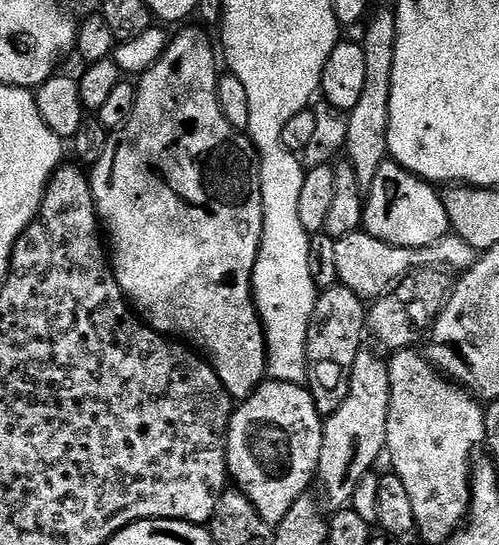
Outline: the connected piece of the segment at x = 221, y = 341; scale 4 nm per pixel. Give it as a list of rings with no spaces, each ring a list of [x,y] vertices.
[[[183,29],[179,34],[172,36],[167,42],[165,51],[161,55],[161,59],[149,70],[142,74],[137,81],[137,103],[133,107],[133,115],[124,123],[120,129],[114,130],[108,136],[105,143],[105,151],[101,151],[101,159],[97,159],[97,163],[90,166],[89,176],[91,178],[91,190],[93,191],[93,199],[95,200],[95,212],[99,214],[99,220],[102,228],[105,230],[106,240],[109,242],[109,260],[112,270],[117,279],[117,283],[121,287],[121,291],[129,298],[130,304],[133,306],[134,312],[151,328],[156,329],[158,333],[164,334],[172,339],[178,339],[180,342],[186,343],[190,348],[198,351],[206,359],[207,362],[215,369],[215,374],[221,379],[221,383],[227,388],[228,395],[232,399],[242,399],[251,396],[260,385],[263,384],[267,377],[267,340],[263,334],[263,324],[259,321],[259,312],[255,310],[255,299],[251,287],[251,276],[255,270],[255,261],[259,258],[259,244],[263,238],[263,200],[261,199],[261,183],[259,182],[259,170],[257,168],[257,154],[254,145],[251,143],[250,136],[240,135],[225,119],[225,115],[219,106],[219,79],[220,70],[215,70],[215,57],[217,61],[217,49],[211,46],[211,41],[199,29]]]

